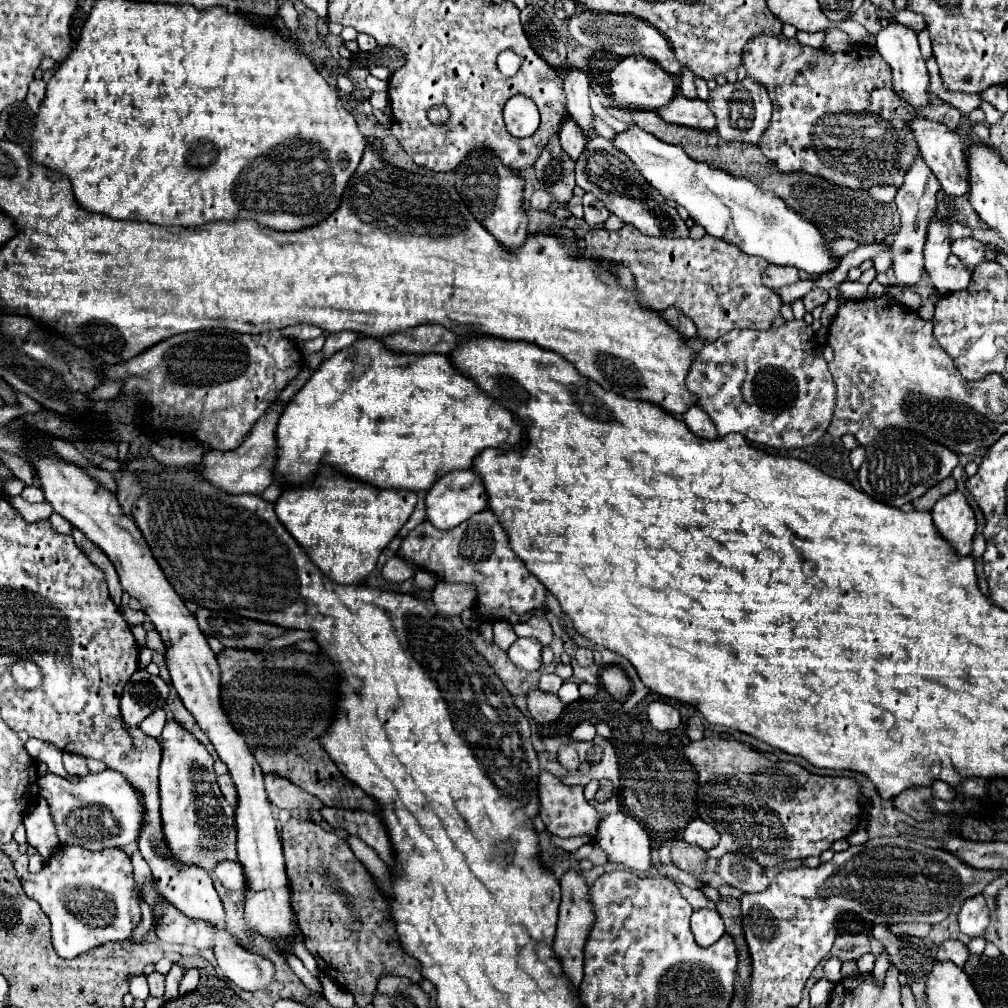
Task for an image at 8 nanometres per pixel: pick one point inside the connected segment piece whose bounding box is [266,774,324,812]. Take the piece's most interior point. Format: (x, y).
(282, 793)

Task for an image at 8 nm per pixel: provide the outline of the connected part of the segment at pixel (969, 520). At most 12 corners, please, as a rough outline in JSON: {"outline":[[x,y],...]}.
{"outline":[[962,492],[938,500],[938,532],[968,556],[976,518]]}

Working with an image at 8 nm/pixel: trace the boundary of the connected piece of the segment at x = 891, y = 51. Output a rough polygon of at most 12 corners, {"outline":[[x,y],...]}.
{"outline":[[890,24],[876,50],[892,68],[894,94],[914,110],[930,104],[930,76],[916,32]]}

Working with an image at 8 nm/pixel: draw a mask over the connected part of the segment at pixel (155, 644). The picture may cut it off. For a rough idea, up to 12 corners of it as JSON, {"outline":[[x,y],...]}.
{"outline":[[156,630],[146,634],[146,648],[162,652],[166,646]]}

